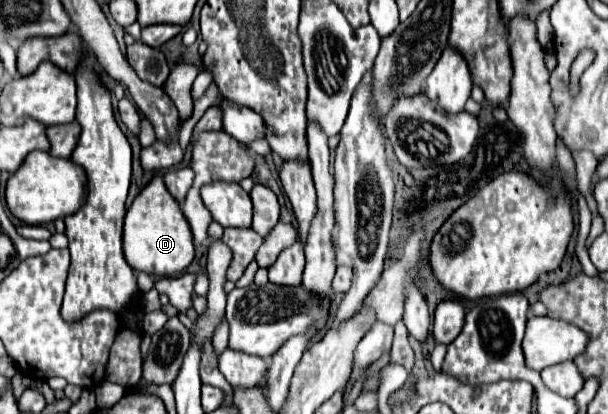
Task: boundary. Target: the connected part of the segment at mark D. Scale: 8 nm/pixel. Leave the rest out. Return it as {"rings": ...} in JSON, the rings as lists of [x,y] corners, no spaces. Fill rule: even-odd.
{"rings":[[[157,175],[137,195],[125,215],[123,231],[123,255],[135,271],[143,271],[153,277],[181,275],[193,261],[193,235],[187,219],[181,213],[179,203],[167,195],[163,179]]]}

